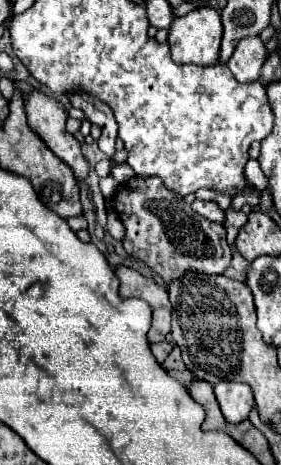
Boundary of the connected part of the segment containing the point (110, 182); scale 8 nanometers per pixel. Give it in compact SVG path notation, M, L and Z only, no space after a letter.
M107 176L101 178L99 186L102 195L105 198L111 198L115 195L115 191L117 191L117 185L119 185L112 176Z

